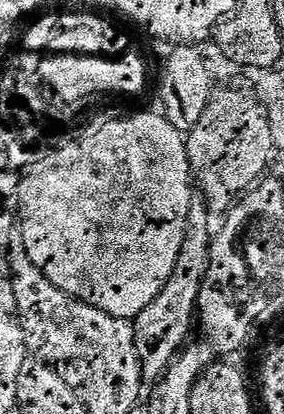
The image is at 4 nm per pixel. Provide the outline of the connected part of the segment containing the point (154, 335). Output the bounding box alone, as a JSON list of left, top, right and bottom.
[136,244,211,378]

